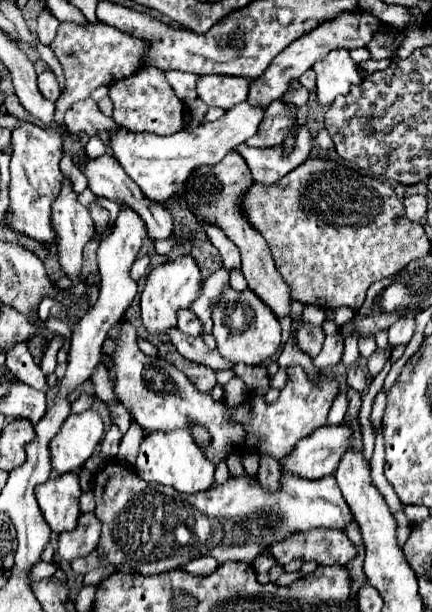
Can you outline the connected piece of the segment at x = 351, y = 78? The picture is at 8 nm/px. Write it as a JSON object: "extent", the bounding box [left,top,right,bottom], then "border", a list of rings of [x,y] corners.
{"extent":[312,48,362,106],"border":[[[346,48],[328,52],[326,58],[314,62],[312,70],[316,72],[316,94],[322,106],[332,104],[340,94],[350,94],[352,86],[362,84],[358,68]]]}

